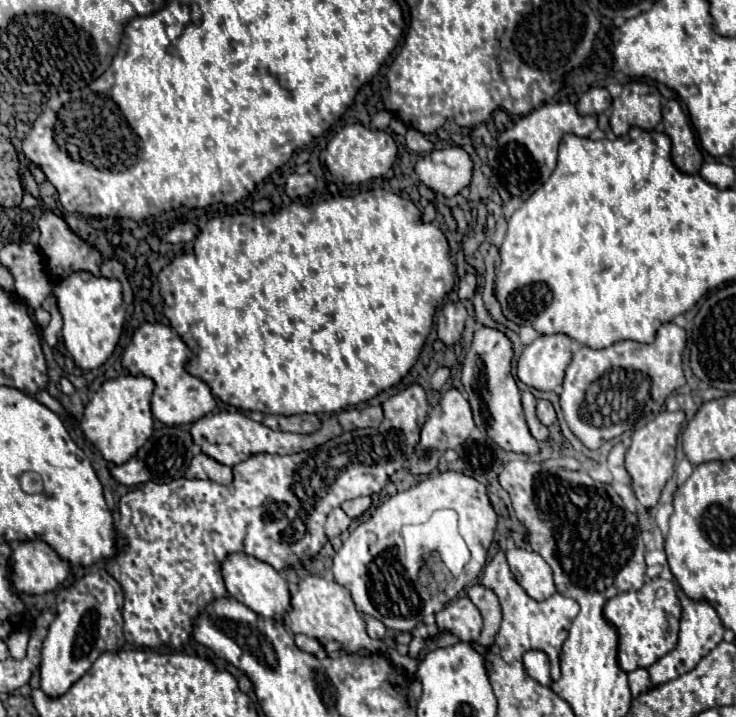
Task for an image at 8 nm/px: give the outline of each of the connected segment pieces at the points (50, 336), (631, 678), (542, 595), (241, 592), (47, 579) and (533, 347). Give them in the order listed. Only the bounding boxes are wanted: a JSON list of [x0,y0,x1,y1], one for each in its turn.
[[42,302,62,350],[628,668,652,698],[506,548,556,602],[222,554,292,624],[10,540,70,594],[518,334,572,390]]

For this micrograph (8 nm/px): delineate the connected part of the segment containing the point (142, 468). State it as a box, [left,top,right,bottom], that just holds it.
[112,426,194,486]

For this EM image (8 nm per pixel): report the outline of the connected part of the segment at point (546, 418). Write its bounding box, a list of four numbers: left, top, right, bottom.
[536,400,556,426]

